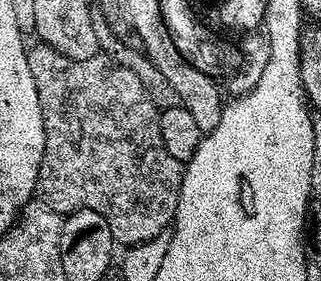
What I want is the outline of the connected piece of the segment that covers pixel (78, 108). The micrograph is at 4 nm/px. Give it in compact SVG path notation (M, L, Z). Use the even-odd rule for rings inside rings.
M39 42L33 44L34 46L31 45L28 48L28 61L30 62L30 74L34 74L34 86L38 86L38 102L42 106L42 118L46 130L46 146L42 154L42 166L38 170L38 182L35 191L39 203L61 214L77 212L79 208L94 210L98 214L102 214L102 218L106 218L106 222L110 222L112 238L117 245L135 246L155 241L157 239L156 235L164 227L167 229L175 221L180 187L184 177L184 164L178 158L173 158L162 142L162 130L158 130L160 109L148 97L142 82L138 82L138 74L134 74L134 70L122 66L117 60L113 60L111 56L101 54L85 60L71 60L66 58L66 54L58 54L58 50L54 50L50 46Z

